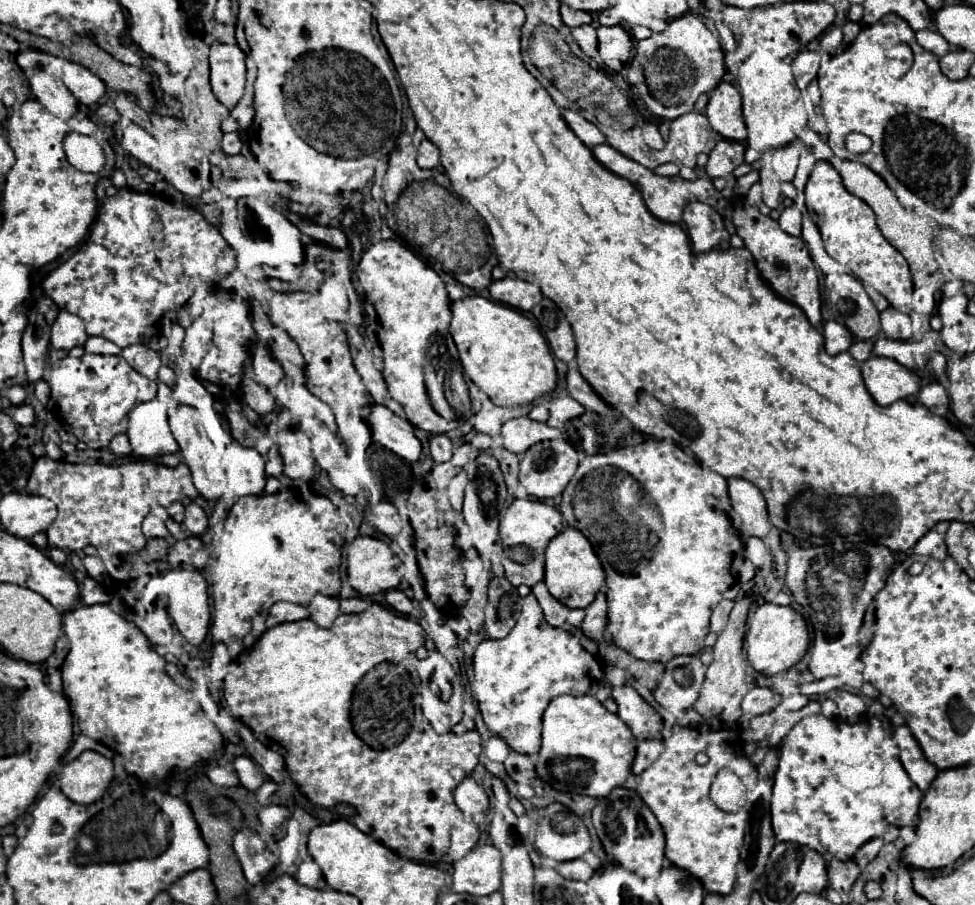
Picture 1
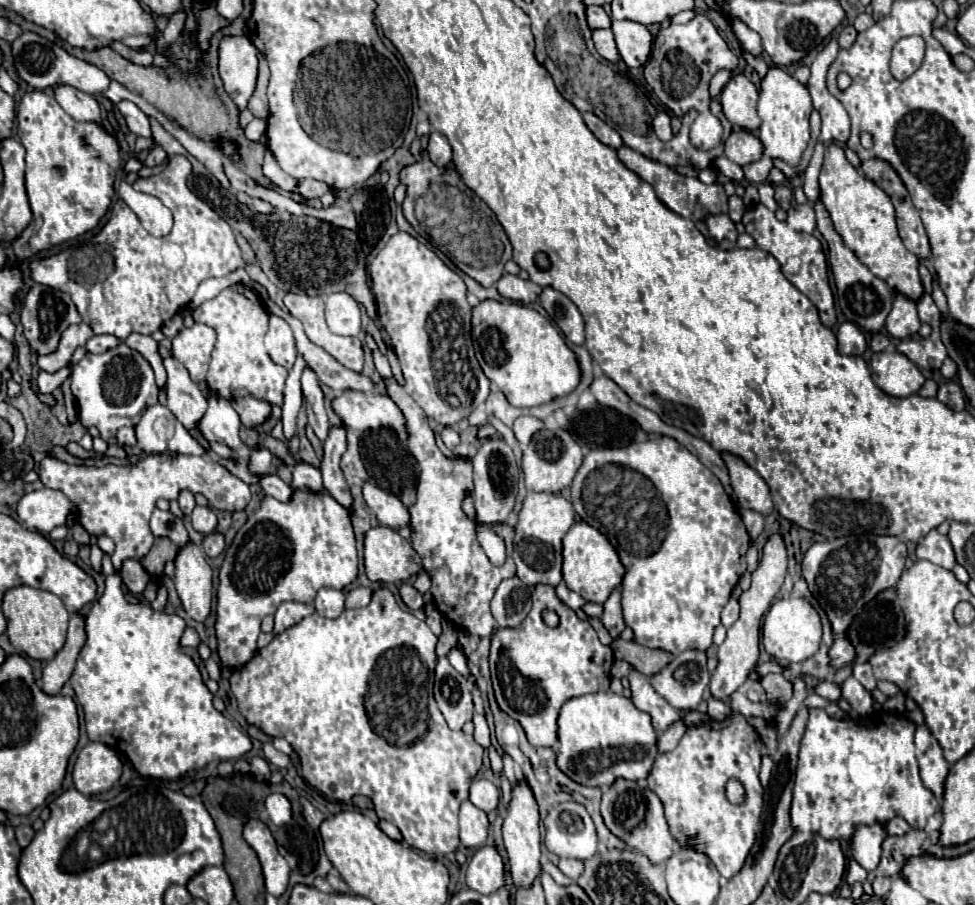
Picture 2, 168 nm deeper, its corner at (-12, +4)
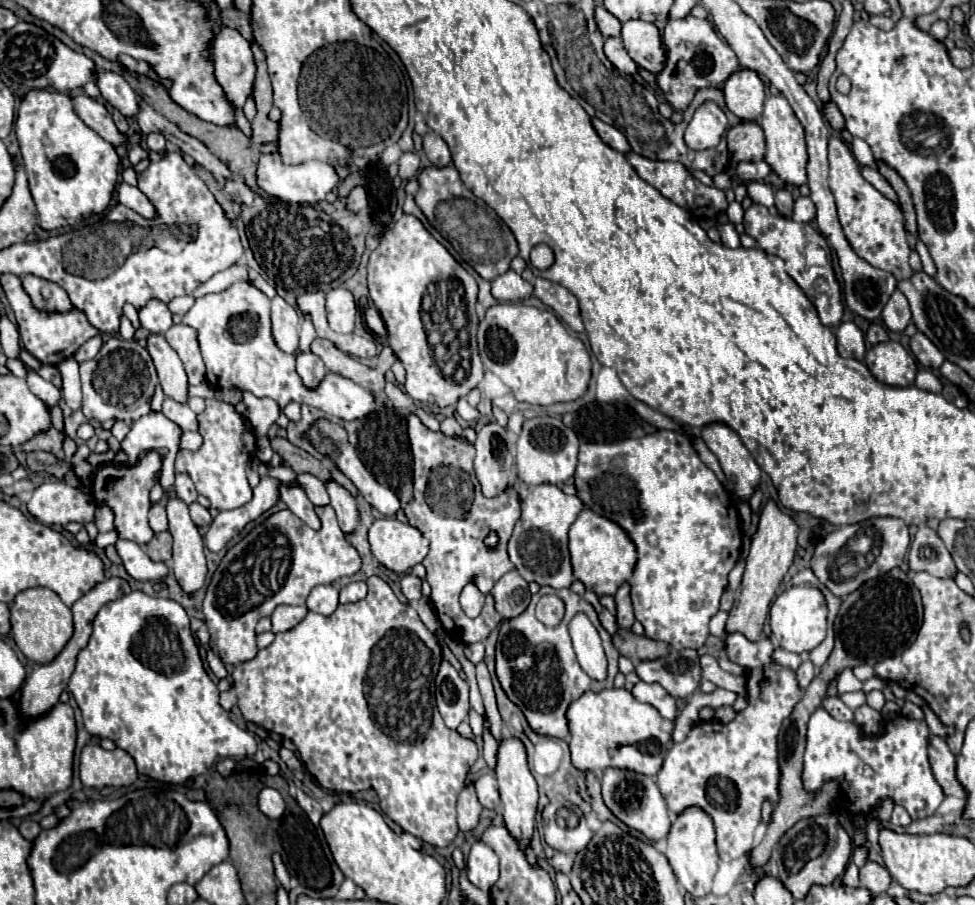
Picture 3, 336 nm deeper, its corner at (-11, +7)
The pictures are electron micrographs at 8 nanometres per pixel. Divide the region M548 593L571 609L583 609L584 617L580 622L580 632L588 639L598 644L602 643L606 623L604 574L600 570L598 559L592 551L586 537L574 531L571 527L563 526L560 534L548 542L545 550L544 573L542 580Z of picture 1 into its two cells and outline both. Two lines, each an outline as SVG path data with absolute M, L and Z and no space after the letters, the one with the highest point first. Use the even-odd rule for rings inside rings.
M563 526L560 534L548 542L545 550L544 573L542 580L548 593L571 609L586 609L596 592L605 586L604 574L600 570L598 559L592 551L586 537L574 531L571 527Z
M604 591L596 592L595 599L586 607L584 617L580 622L580 632L588 639L598 644L602 643L606 623L606 603Z

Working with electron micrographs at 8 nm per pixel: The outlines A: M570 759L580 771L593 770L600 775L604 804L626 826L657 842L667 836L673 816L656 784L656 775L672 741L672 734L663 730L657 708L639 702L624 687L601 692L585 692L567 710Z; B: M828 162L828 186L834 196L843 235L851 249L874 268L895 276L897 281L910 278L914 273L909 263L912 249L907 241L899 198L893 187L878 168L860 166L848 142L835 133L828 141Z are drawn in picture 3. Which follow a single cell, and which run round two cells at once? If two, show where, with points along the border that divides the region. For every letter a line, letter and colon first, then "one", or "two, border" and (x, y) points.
A: two, border (600, 775), (608, 766), (612, 766), (630, 769), (654, 778)
B: two, border (860, 166), (861, 174), (888, 199), (898, 204)

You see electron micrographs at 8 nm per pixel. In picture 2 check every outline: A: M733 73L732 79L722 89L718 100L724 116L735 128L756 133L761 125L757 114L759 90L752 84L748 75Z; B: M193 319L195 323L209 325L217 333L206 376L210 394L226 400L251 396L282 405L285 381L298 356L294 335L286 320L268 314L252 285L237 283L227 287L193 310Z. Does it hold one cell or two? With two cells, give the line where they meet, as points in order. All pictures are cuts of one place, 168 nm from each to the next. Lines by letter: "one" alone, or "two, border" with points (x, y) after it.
A: one
B: two, border (270, 315), (264, 336), (265, 351), (274, 362), (288, 370)

